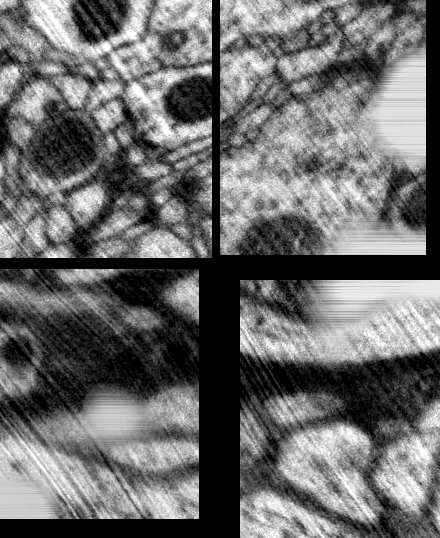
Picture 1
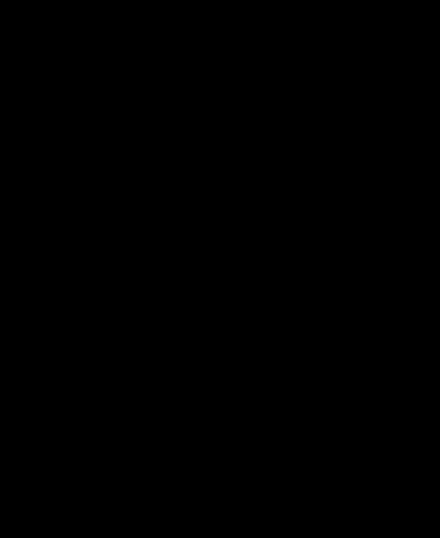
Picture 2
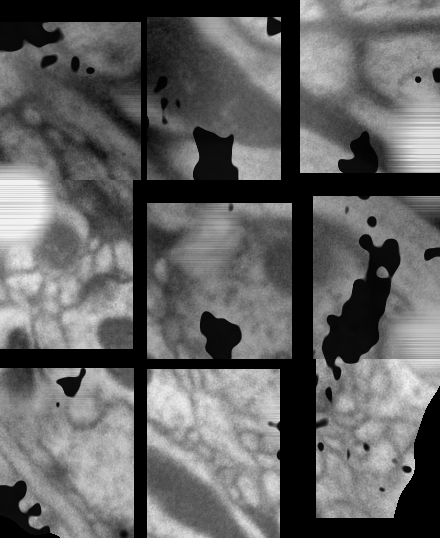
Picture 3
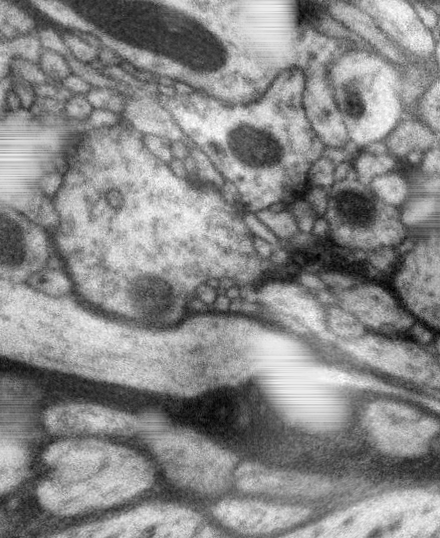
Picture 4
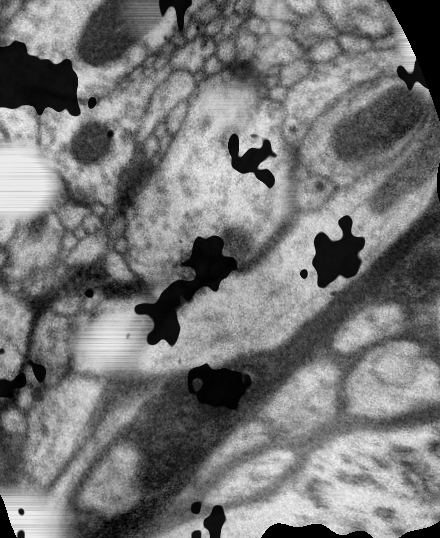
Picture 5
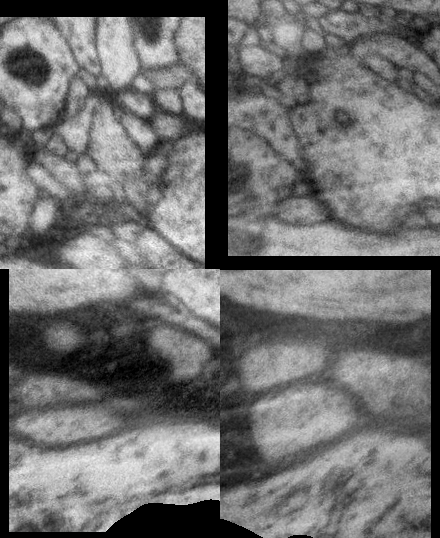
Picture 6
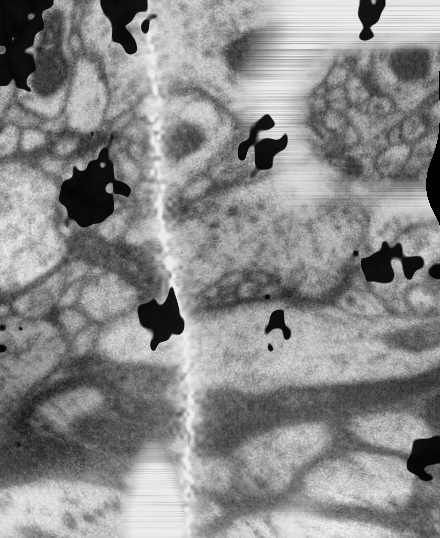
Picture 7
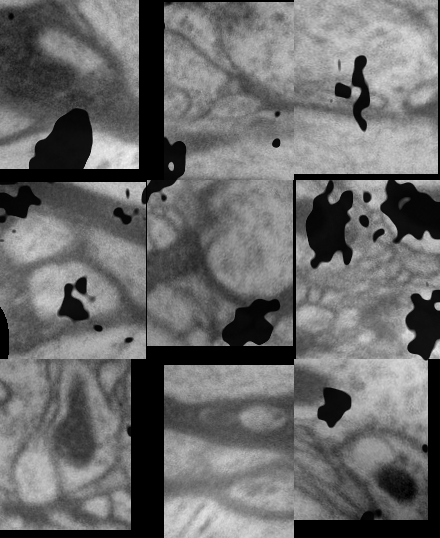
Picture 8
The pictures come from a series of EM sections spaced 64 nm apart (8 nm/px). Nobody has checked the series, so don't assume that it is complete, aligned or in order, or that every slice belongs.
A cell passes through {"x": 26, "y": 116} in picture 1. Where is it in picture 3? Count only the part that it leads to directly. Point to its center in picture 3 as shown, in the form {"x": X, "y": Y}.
{"x": 19, "y": 255}

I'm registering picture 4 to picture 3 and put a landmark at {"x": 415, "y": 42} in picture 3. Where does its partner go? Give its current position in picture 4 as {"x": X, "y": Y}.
{"x": 110, "y": 498}

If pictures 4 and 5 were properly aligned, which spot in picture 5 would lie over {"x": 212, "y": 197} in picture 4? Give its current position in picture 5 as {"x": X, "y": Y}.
{"x": 143, "y": 186}

